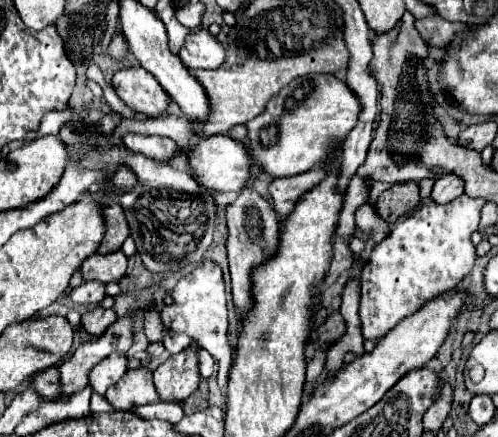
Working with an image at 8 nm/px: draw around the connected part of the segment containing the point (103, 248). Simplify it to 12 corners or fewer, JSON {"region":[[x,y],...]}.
{"region":[[105,202],[107,234],[99,254],[121,250],[131,234],[123,206]]}

